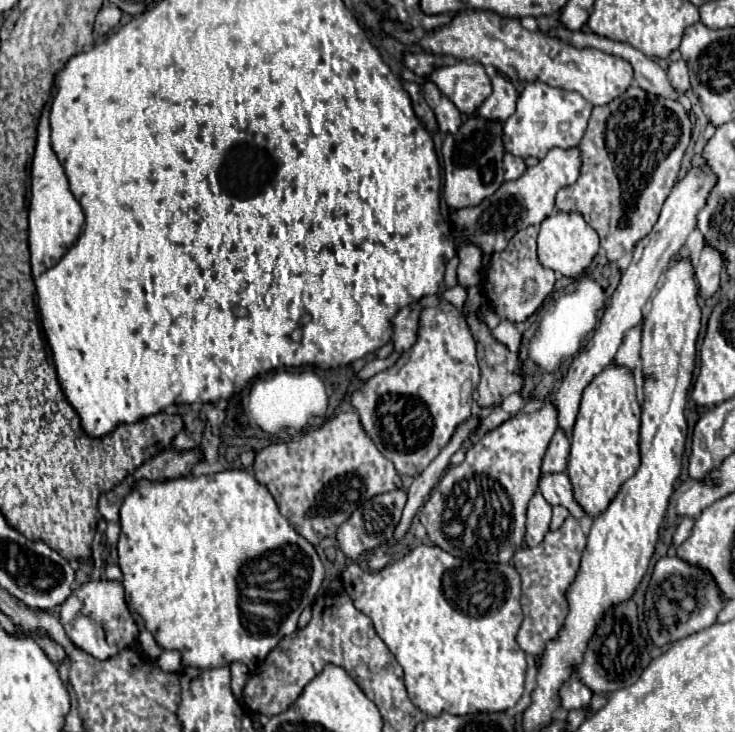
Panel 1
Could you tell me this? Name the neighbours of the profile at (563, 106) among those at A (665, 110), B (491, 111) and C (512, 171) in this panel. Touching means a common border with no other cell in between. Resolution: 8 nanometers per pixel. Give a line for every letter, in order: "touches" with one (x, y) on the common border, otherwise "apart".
A: touches (586, 126)
B: touches (514, 110)
C: touches (514, 155)

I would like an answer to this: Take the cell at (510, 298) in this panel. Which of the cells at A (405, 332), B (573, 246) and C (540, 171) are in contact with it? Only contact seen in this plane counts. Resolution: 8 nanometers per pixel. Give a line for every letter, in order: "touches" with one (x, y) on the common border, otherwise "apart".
A: apart
B: touches (537, 255)
C: touches (510, 239)

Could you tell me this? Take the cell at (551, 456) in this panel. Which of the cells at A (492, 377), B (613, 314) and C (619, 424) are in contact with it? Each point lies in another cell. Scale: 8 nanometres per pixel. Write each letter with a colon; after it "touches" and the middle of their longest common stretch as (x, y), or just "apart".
A: apart
B: touches (563, 430)
C: touches (568, 452)

